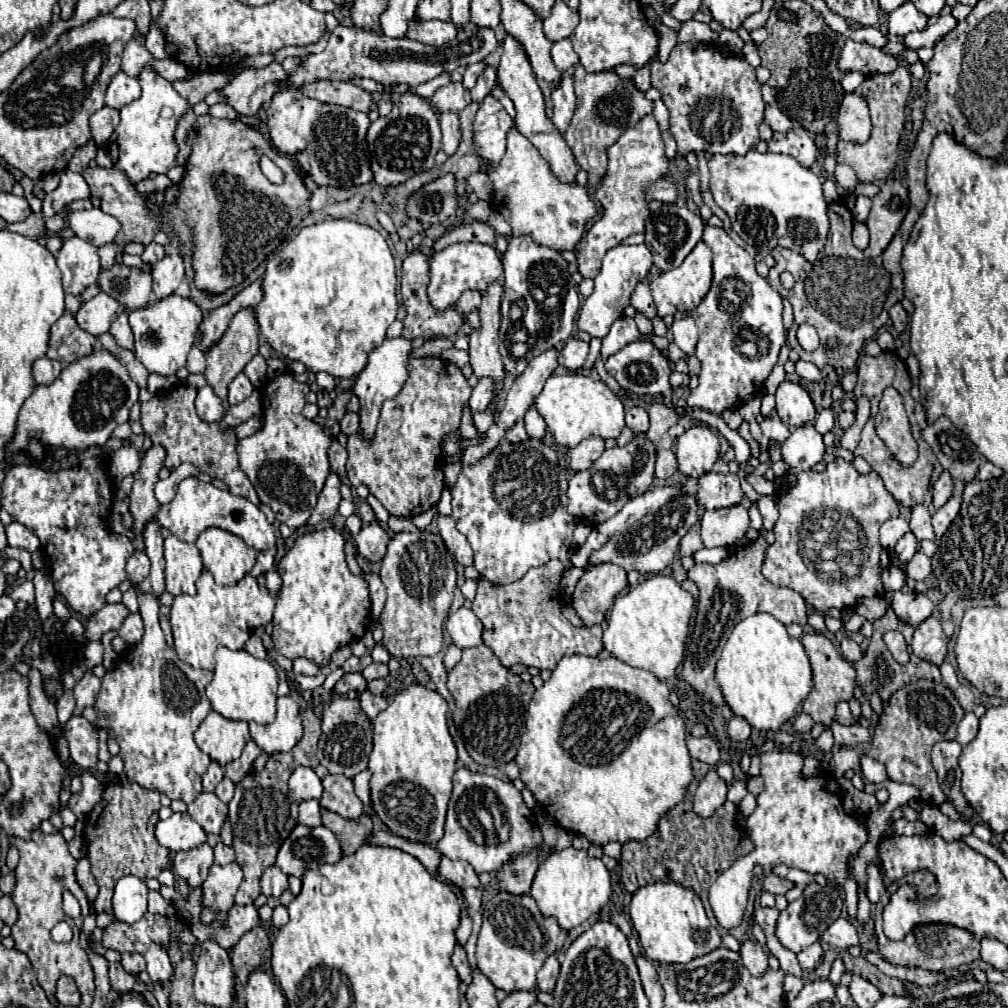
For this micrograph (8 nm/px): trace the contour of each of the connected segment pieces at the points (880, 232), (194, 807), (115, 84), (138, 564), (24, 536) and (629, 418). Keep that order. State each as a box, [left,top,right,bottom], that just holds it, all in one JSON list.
[[864,179,908,257],[188,793,228,833],[106,71,140,109],[126,547,150,585],[6,521,40,553],[626,407,648,435]]

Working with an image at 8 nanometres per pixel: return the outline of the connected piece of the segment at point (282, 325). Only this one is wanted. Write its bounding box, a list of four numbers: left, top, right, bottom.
[256,219,398,377]

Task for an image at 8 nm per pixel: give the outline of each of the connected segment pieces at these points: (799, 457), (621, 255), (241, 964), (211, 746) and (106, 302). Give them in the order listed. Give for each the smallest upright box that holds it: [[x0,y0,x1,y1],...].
[[776,423,824,495],[578,245,652,339],[232,927,270,985],[194,711,250,765],[76,291,124,335]]

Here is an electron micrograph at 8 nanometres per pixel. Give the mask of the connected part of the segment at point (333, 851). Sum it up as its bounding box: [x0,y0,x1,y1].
[276,825,342,877]

